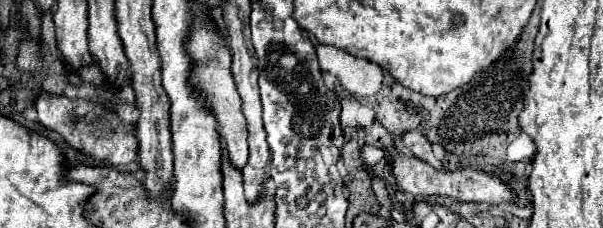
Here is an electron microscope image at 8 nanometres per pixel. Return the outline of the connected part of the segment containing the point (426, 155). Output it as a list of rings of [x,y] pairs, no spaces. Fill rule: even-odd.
[[[409,131],[403,135],[403,143],[415,153],[415,157],[419,157],[421,161],[427,161],[431,167],[435,169],[443,169],[443,163],[433,155],[431,151],[431,143],[419,133],[419,131]]]

